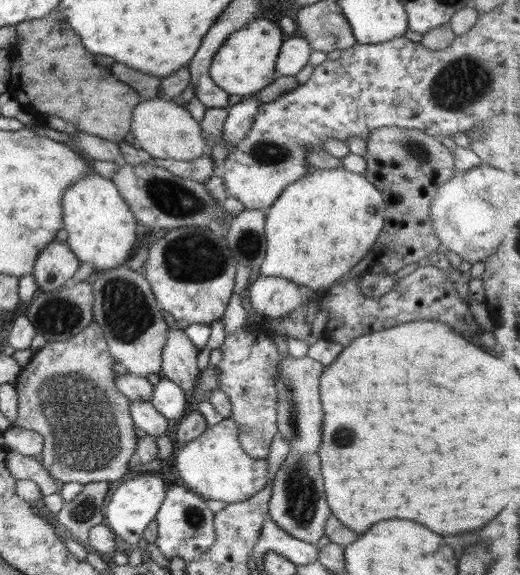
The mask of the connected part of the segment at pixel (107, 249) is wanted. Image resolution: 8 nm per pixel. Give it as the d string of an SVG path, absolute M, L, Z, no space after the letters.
M94 171L81 176L67 192L62 200L63 228L68 232L67 244L81 263L91 264L97 273L112 270L131 258L132 248L136 244L137 220L126 201L119 193L112 180L106 179Z

